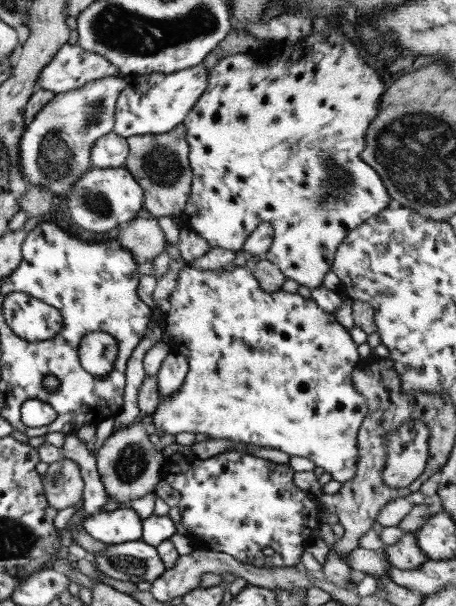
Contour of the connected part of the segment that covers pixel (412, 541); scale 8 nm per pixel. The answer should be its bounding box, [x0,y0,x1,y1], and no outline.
[385,531,428,570]

